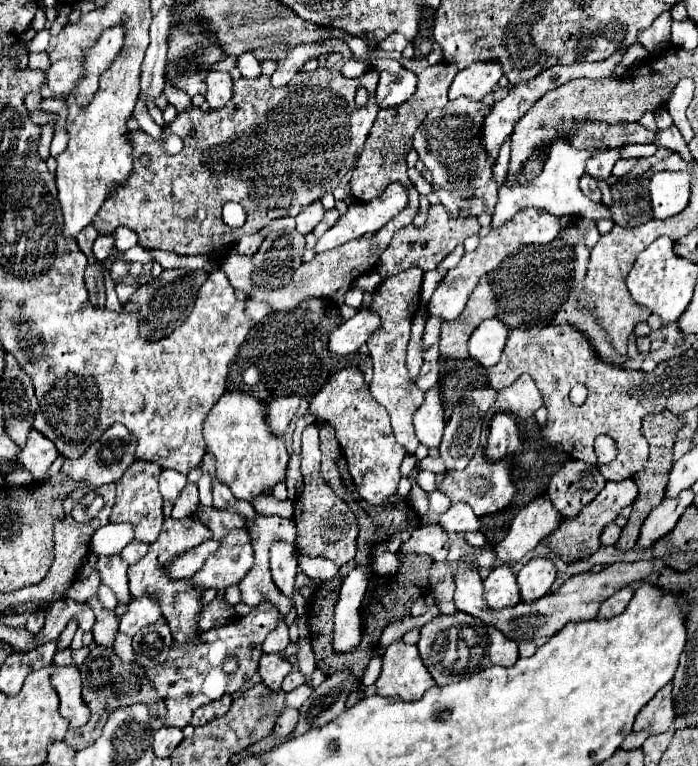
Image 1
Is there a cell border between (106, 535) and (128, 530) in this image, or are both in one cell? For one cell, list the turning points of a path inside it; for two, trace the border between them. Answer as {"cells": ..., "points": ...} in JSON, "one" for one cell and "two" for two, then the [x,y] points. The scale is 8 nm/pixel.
{"cells":"one","points":[[117,534]]}

